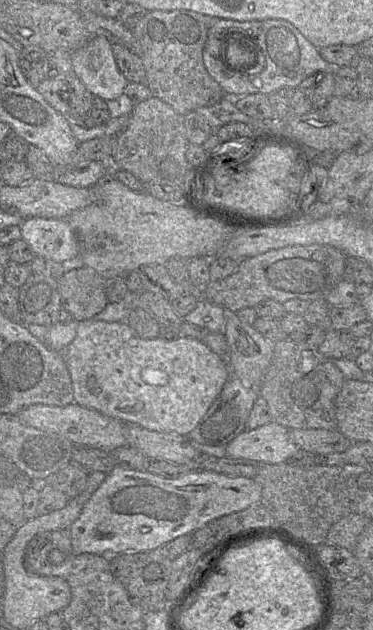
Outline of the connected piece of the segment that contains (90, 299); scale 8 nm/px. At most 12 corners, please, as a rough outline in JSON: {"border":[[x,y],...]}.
{"border":[[86,266],[57,279],[62,308],[77,321],[108,304],[106,280]]}

